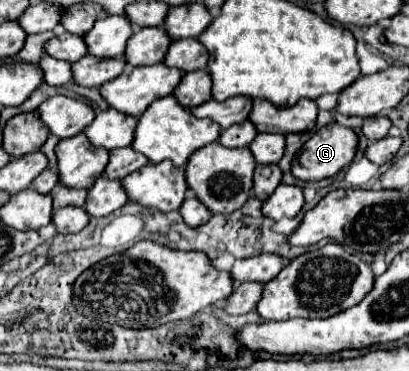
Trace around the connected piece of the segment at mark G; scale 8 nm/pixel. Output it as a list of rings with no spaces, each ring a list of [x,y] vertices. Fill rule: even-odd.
[[[326,125],[322,129],[318,129],[300,149],[300,153],[292,159],[290,167],[292,167],[292,175],[302,179],[302,181],[322,181],[328,179],[332,175],[336,175],[340,169],[344,169],[346,165],[350,165],[350,161],[354,159],[356,153],[356,145],[358,145],[358,137],[352,129],[342,127],[342,125]]]

